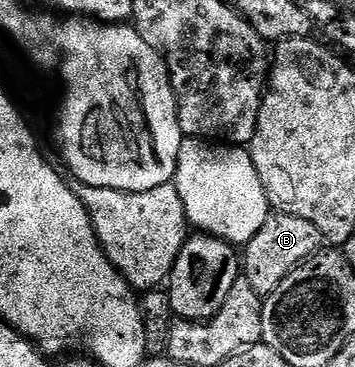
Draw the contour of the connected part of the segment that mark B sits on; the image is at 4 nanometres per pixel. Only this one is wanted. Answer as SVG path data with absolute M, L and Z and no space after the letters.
M281 213L271 214L264 221L260 233L252 237L252 241L244 247L244 277L252 289L260 296L271 295L296 268L306 262L323 246L324 240L320 229L312 225L312 221L304 221L304 217L292 217Z

